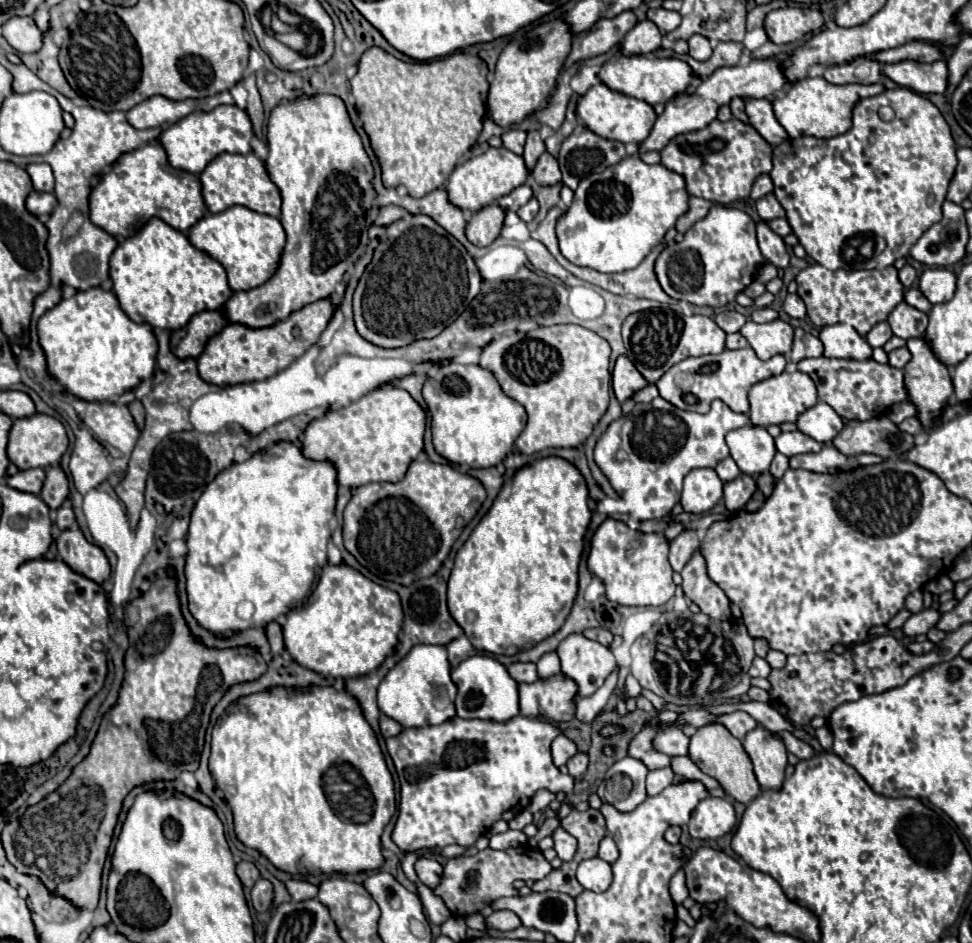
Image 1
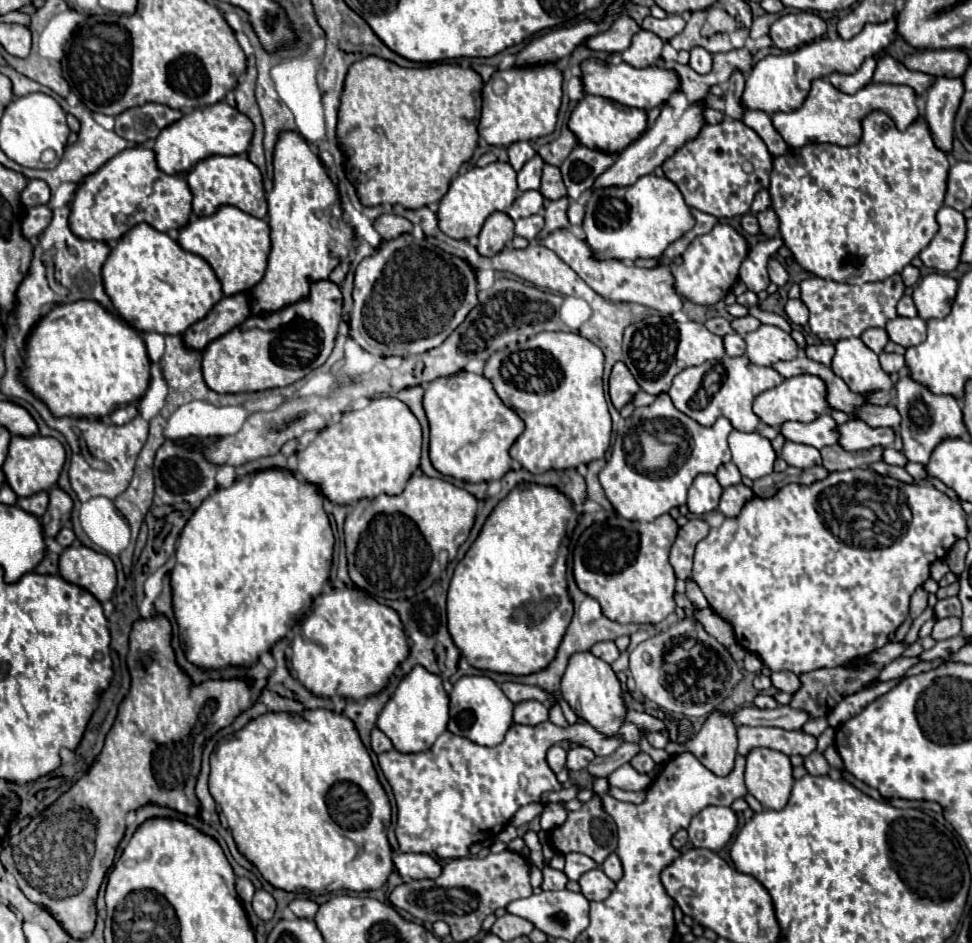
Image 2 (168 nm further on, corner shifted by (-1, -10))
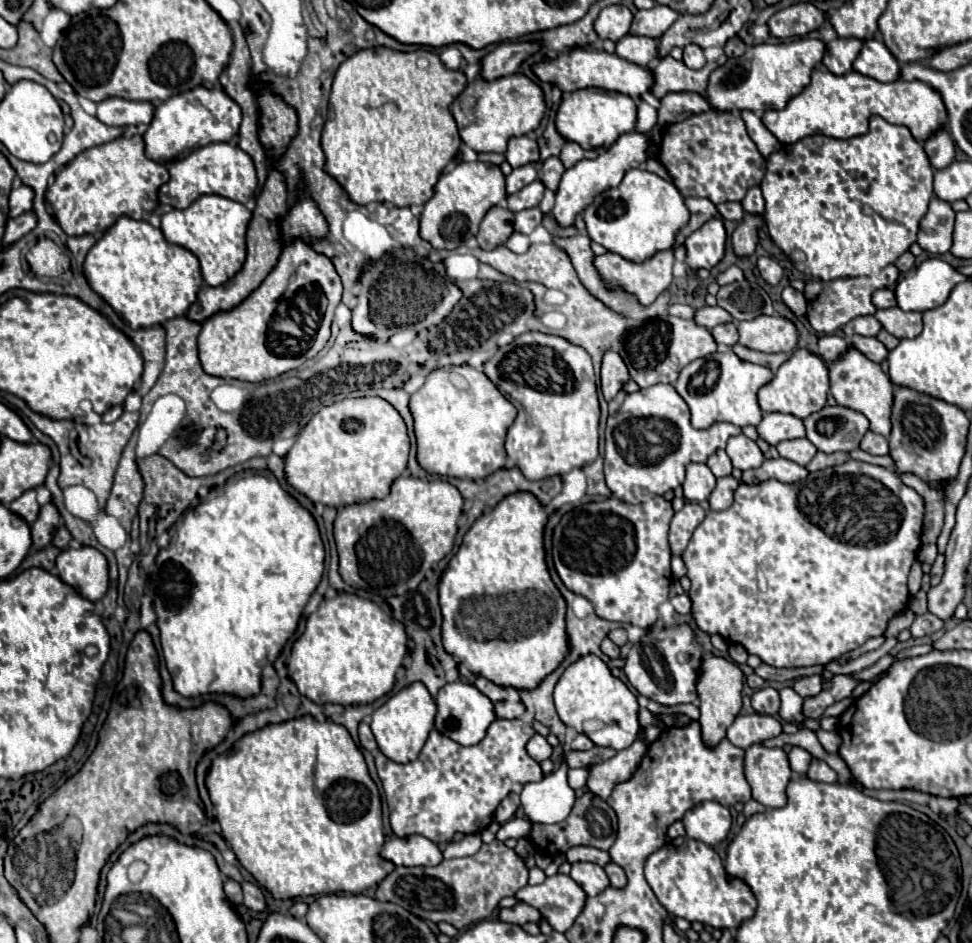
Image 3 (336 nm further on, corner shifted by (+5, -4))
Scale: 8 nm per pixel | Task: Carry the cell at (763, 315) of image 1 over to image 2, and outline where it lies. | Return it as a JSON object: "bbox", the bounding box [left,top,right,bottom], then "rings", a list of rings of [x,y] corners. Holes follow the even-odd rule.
{"bbox":[731,316,761,334],"rings":[[[743,316],[743,318],[735,318],[731,322],[731,326],[739,332],[739,334],[747,334],[747,332],[753,332],[761,326],[761,322],[755,318],[755,316]]]}

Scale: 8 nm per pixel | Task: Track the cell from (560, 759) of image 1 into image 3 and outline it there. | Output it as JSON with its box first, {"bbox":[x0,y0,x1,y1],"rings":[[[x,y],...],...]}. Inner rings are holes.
{"bbox":[527,734,551,762],"rings":[[[535,734],[535,736],[531,736],[531,740],[527,742],[527,754],[535,760],[535,762],[543,762],[543,760],[547,760],[549,756],[551,756],[551,746],[549,746],[549,742],[543,738],[543,736],[539,736],[539,734]]]}

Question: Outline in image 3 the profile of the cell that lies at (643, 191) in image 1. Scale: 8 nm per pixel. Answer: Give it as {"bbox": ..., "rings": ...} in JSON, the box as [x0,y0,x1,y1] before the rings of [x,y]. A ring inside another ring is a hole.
{"bbox":[583,168,689,262],"rings":[[[635,168],[625,174],[617,188],[599,194],[583,212],[589,238],[631,262],[647,262],[655,252],[673,248],[679,228],[689,222],[689,210],[681,192],[653,172]]]}

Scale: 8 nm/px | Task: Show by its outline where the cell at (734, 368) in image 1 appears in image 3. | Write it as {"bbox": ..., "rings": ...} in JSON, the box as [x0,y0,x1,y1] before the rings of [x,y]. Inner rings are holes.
{"bbox":[675,352,773,428],"rings":[[[715,352],[705,358],[699,358],[687,364],[679,380],[675,382],[675,390],[683,396],[691,410],[691,424],[693,428],[709,428],[715,422],[729,422],[735,426],[757,426],[763,418],[763,412],[757,404],[757,390],[765,386],[773,378],[773,372],[765,366],[751,364],[741,360],[735,352]]]}

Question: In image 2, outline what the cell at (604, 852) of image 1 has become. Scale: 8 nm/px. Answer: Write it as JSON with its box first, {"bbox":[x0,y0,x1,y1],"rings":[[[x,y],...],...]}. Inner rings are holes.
{"bbox":[601,852,623,882],"rings":[[[613,852],[613,854],[609,854],[609,858],[605,858],[605,862],[601,864],[601,870],[613,880],[613,882],[617,882],[621,876],[623,876],[623,868],[621,868],[621,860],[619,860],[619,856]]]}

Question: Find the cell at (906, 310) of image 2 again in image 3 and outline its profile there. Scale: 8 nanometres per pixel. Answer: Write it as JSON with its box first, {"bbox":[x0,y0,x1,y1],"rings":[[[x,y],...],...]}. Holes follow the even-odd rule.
{"bbox":[871,290,897,308],"rings":[[[875,290],[875,296],[871,298],[871,302],[875,304],[875,308],[891,308],[897,304],[891,290]]]}

